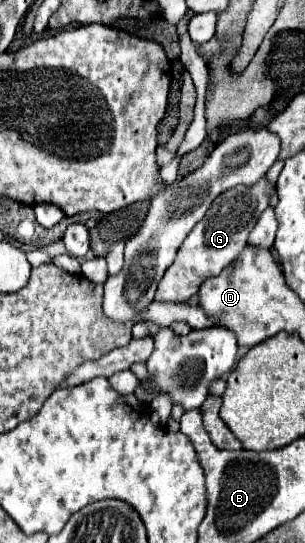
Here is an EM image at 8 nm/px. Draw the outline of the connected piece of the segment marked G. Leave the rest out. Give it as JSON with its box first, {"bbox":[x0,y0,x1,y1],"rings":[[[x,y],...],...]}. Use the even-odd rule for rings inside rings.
{"bbox":[156,178,272,300],"rings":[[[262,178],[260,182],[256,182],[250,188],[238,186],[234,190],[234,194],[232,194],[232,190],[224,190],[212,202],[210,210],[206,212],[206,218],[202,218],[192,228],[192,232],[180,246],[174,262],[168,266],[168,270],[164,272],[164,276],[158,284],[156,300],[188,300],[190,296],[194,296],[198,292],[200,284],[206,278],[218,276],[222,272],[222,268],[232,264],[238,258],[238,254],[244,250],[248,234],[252,232],[260,214],[268,208],[270,192],[272,192],[270,182],[266,178]],[[248,196],[250,196],[250,200],[248,200]],[[232,198],[234,198],[234,202],[232,202]]]}

